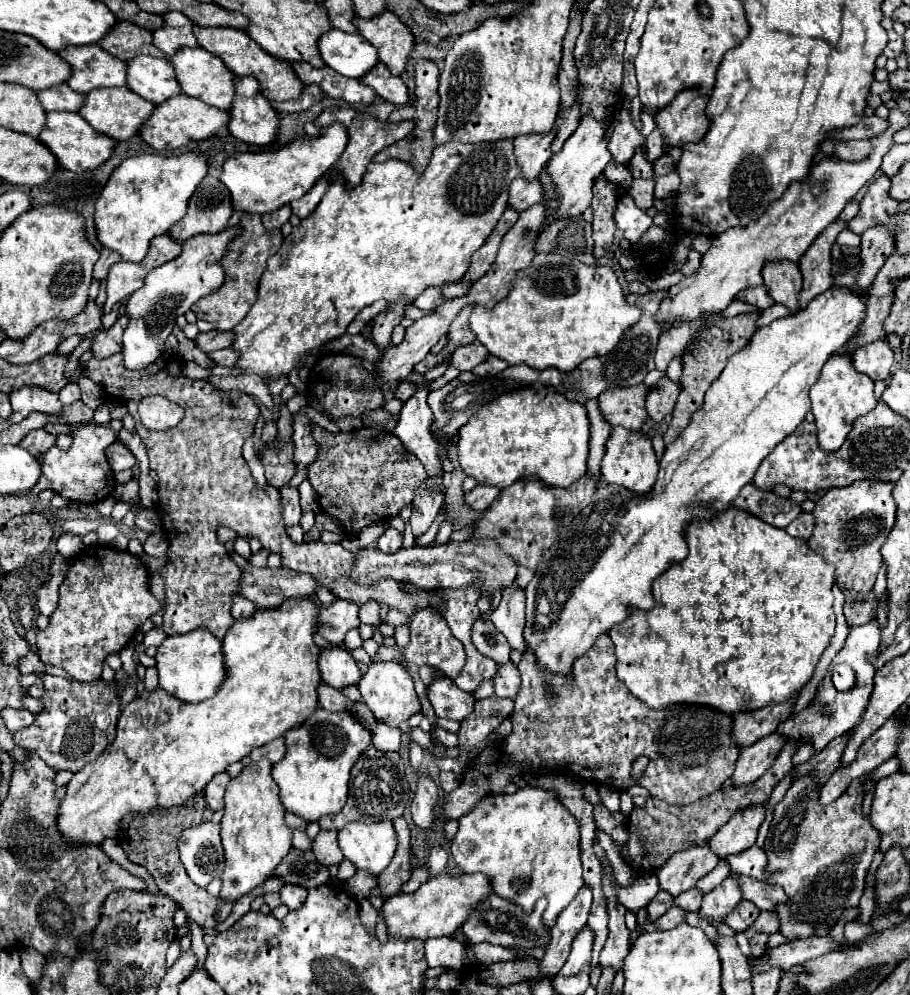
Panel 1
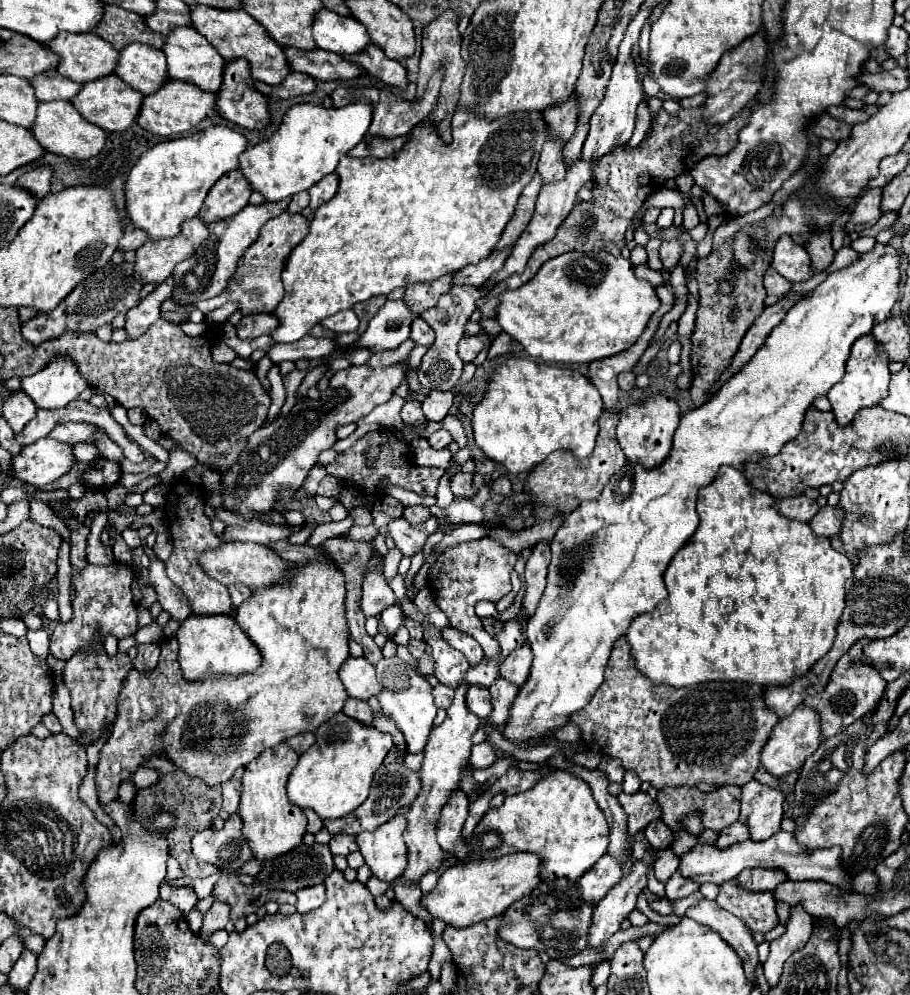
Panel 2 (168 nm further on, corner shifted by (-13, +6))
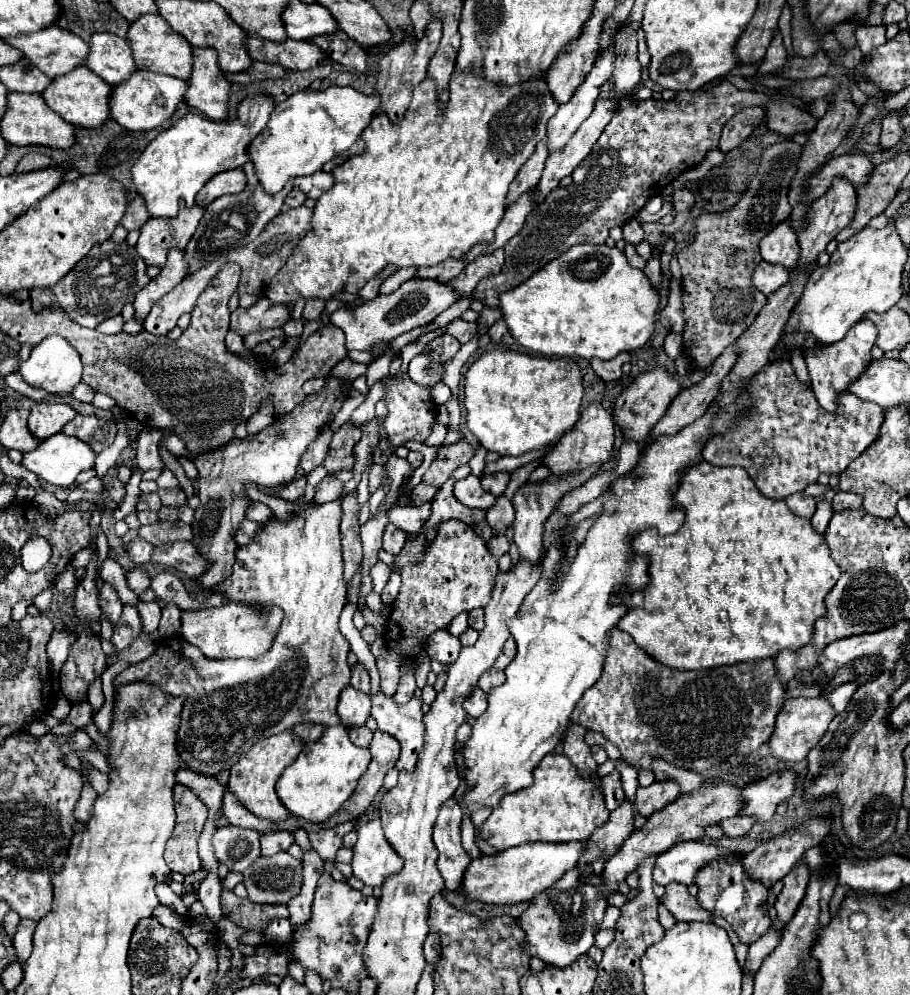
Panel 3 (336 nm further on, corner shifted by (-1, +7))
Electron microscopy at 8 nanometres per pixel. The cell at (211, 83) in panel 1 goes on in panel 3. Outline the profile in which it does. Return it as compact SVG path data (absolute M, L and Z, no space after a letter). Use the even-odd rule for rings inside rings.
M145 15L137 19L137 23L131 23L127 41L133 49L133 57L139 69L171 75L177 79L187 81L193 71L193 47L187 43L187 39L179 33L175 33L169 23L161 15Z

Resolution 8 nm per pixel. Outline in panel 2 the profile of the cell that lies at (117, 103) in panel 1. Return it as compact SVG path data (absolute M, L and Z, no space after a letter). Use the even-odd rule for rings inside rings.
M109 74L103 78L91 80L89 84L83 84L81 88L83 90L71 100L71 104L85 120L93 122L95 126L103 128L105 132L121 132L121 130L127 130L135 122L139 108L141 108L143 94L137 92L135 88L131 88L129 84L125 84L119 76Z

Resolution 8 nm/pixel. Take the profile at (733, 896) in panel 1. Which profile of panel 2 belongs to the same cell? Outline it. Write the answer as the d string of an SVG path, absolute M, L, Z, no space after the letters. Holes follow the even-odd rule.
M751 868L751 870L745 870L737 876L739 880L739 886L745 888L745 890L761 890L761 892L767 892L773 888L777 888L777 884L785 882L785 872L773 872L769 868Z

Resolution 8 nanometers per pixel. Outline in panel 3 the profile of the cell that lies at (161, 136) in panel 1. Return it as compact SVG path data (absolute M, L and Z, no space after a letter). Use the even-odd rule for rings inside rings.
M139 69L137 75L131 75L121 87L113 87L113 99L109 101L111 117L129 131L151 131L173 117L177 105L185 99L187 89L187 81Z

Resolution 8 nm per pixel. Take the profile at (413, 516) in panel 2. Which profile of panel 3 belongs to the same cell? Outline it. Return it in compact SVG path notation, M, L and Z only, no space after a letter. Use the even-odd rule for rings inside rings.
M419 483L415 489L413 489L413 495L411 495L411 505L413 507L421 507L423 503L431 501L437 493L437 487L427 487L423 483Z

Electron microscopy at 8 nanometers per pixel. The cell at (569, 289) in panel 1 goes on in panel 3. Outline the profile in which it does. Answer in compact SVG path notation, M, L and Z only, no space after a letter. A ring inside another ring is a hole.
M575 245L561 257L553 259L527 281L499 297L499 309L511 337L531 353L545 357L583 357L583 359L613 359L621 351L643 347L655 331L655 311L659 293L651 287L641 269L629 265L619 249L607 245Z

